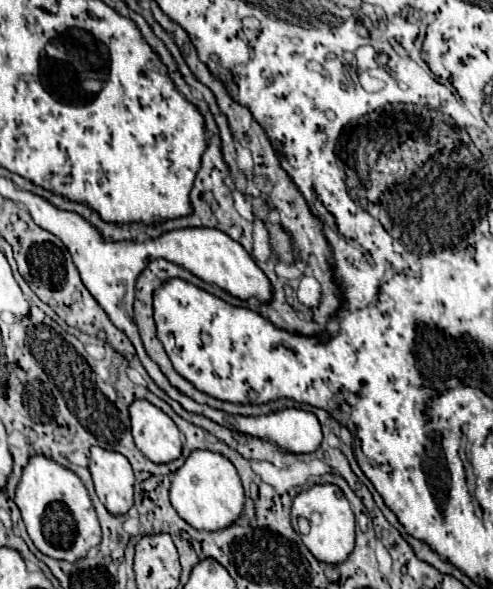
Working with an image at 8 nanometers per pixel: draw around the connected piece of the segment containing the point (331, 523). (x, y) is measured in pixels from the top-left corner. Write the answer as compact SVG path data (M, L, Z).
M314 484L306 492L300 492L292 504L294 524L296 524L298 516L306 516L308 520L312 520L314 514L318 514L320 518L318 518L318 524L310 522L312 530L310 530L310 534L302 536L304 544L322 562L330 562L330 564L342 562L354 548L354 526L356 526L354 512L350 510L350 504L348 504L344 492L336 484Z

